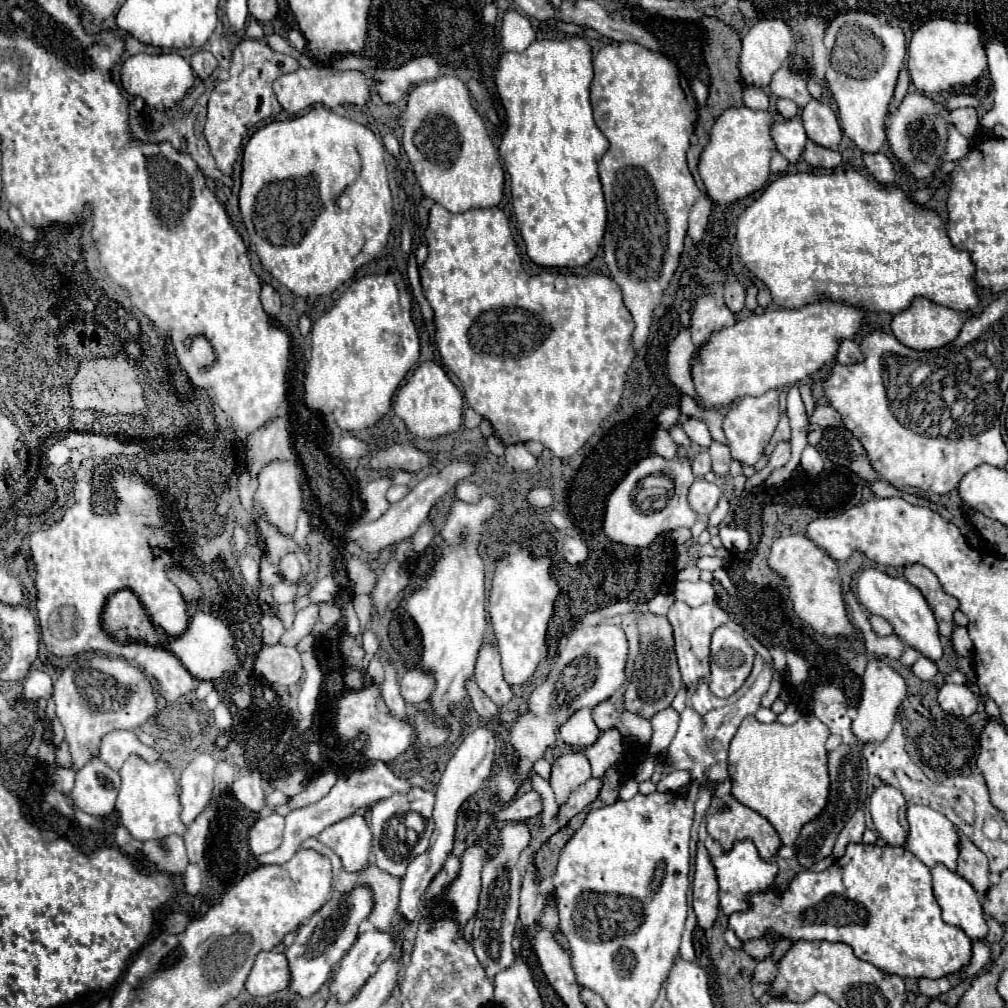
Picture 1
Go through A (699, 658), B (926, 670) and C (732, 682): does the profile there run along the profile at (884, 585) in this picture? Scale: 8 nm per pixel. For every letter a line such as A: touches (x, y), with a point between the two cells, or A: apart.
A: apart
B: touches (928, 658)
C: apart

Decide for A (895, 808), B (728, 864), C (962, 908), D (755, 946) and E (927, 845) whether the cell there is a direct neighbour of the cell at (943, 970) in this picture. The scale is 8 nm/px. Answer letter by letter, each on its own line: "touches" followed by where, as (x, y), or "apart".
A: touches (895, 845)
B: touches (750, 902)
C: touches (941, 912)
D: touches (760, 937)
E: touches (917, 857)

